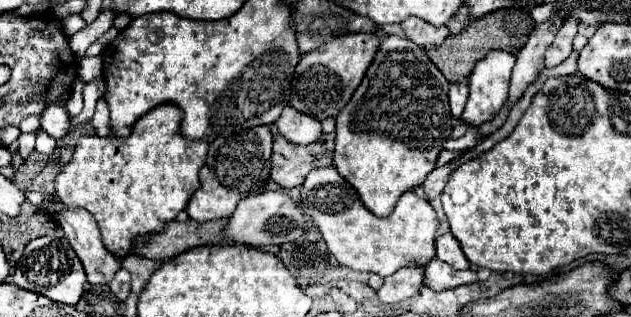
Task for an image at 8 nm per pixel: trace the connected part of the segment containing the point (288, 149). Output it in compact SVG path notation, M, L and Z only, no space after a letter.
M324 134L310 146L296 146L276 136L272 148L272 180L284 188L300 186L310 170L332 166L332 144L334 136L330 134Z

